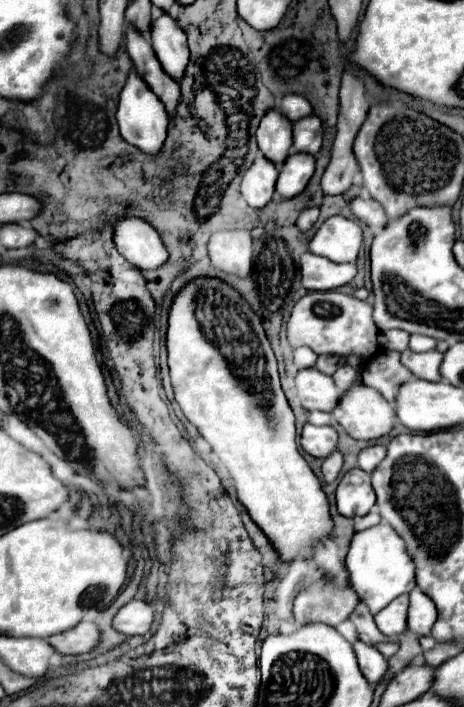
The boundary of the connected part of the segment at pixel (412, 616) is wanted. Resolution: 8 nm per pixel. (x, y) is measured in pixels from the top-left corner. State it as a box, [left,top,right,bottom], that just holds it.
[408,588,436,636]

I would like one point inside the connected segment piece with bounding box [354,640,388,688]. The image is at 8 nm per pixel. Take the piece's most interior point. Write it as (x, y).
(373, 665)

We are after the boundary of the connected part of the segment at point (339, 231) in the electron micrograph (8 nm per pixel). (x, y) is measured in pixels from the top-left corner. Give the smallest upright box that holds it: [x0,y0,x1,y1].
[308,216,362,262]

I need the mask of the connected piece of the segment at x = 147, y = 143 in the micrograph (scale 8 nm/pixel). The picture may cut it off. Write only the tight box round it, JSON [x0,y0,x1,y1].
[116,68,170,156]

